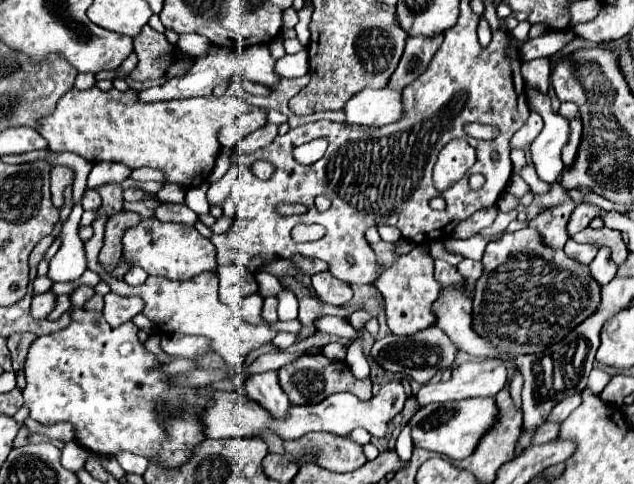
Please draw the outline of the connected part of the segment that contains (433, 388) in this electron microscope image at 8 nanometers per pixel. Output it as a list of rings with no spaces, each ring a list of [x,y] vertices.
[[[477,359],[453,369],[449,381],[425,383],[415,401],[425,407],[435,401],[461,401],[469,397],[491,397],[507,383],[507,369],[497,361]]]

